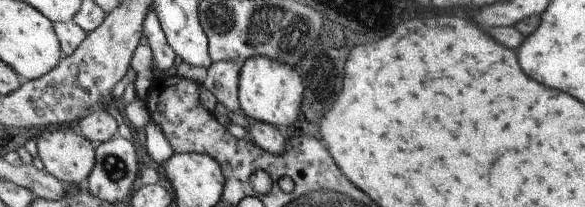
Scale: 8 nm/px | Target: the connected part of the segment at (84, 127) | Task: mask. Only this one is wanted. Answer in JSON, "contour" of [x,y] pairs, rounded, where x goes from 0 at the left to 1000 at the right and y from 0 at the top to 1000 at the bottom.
{"contour":[[[178,517],[161,527],[130,599],[132,633],[154,686],[171,696],[202,647],[202,589]]]}

